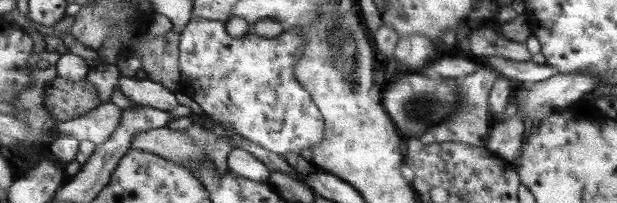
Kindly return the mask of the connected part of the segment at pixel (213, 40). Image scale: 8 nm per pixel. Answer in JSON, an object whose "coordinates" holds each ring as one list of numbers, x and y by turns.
{"coordinates":[[195,16,190,19,190,22,186,25,186,28,181,32,181,44,180,44,180,68,183,74,181,80,180,92,194,100,202,109,203,113,208,115,210,119,214,119,218,125,226,127,228,131,234,131,240,133,244,138,247,138,250,142,255,142,258,146,262,146,266,150,279,154,280,156,286,156,289,152,295,152,296,154,302,154,302,150,314,151,321,142,324,142,326,133,326,122,319,110,319,106,313,101,310,93,304,88,298,80,296,80,296,65,300,61,300,57,304,55,304,47,306,44,302,44,305,38,301,35,299,29,285,30,276,37,266,38,259,36,254,32,248,32,244,36,235,37,228,32,227,22,221,20,212,20,202,18,201,16]]}

